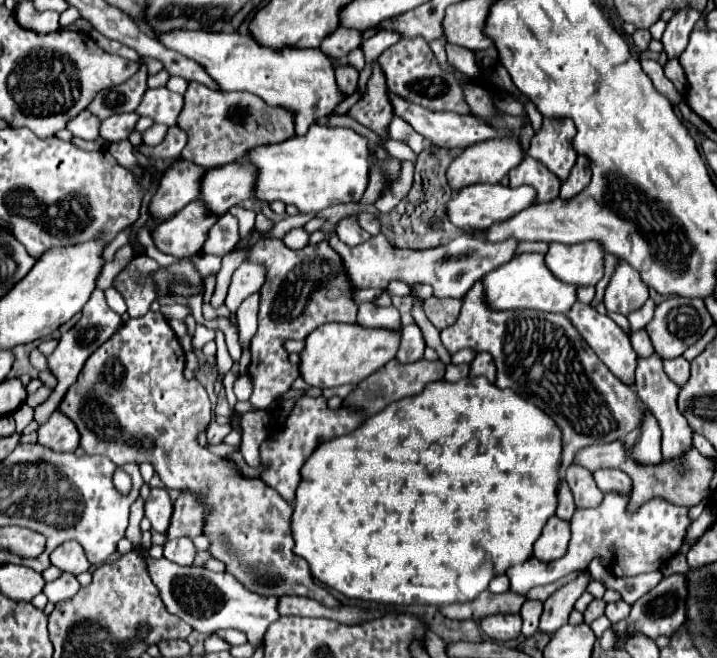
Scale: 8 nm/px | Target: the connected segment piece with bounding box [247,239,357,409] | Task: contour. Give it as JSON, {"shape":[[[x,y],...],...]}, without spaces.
{"shape":[[[261,239],[247,251],[247,261],[261,263],[267,271],[265,283],[259,291],[259,329],[251,339],[249,375],[253,377],[255,389],[249,403],[255,409],[269,409],[271,403],[287,393],[299,377],[299,369],[289,363],[285,341],[305,339],[319,325],[331,321],[355,323],[357,303],[353,293],[357,287],[345,279],[341,257],[329,243],[307,245],[293,251],[281,239]]]}

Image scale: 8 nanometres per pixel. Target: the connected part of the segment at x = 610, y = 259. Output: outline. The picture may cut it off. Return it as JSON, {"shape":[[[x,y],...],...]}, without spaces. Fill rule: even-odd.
{"shape":[[[609,253],[605,254],[604,257],[604,276],[602,277],[601,281],[595,285],[597,287],[597,293],[595,293],[595,299],[593,299],[593,303],[591,303],[591,307],[597,307],[599,303],[601,303],[601,299],[603,299],[603,291],[605,291],[605,287],[609,285],[609,281],[611,279],[611,276],[617,267],[619,265],[619,257],[617,255],[612,255]]]}

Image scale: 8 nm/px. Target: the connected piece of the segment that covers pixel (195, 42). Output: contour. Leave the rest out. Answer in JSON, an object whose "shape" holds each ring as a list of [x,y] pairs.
{"shape":[[[155,31],[155,35],[165,47],[197,61],[219,85],[221,91],[249,91],[259,95],[269,105],[293,111],[297,135],[305,135],[319,117],[329,115],[343,101],[343,95],[335,85],[335,69],[329,57],[319,49],[271,49],[259,45],[253,37],[241,35],[237,31]]]}

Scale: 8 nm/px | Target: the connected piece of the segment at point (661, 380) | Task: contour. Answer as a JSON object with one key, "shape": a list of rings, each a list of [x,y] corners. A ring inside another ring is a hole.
{"shape":[[[651,355],[647,359],[637,359],[637,381],[635,381],[635,389],[639,393],[639,399],[649,407],[649,411],[655,415],[661,431],[663,431],[663,439],[661,439],[661,451],[663,451],[663,459],[671,461],[677,459],[681,455],[685,455],[685,451],[689,451],[689,447],[693,447],[693,429],[689,427],[687,419],[679,413],[677,409],[677,395],[679,395],[679,387],[665,375],[663,371],[663,361],[659,355]]]}

